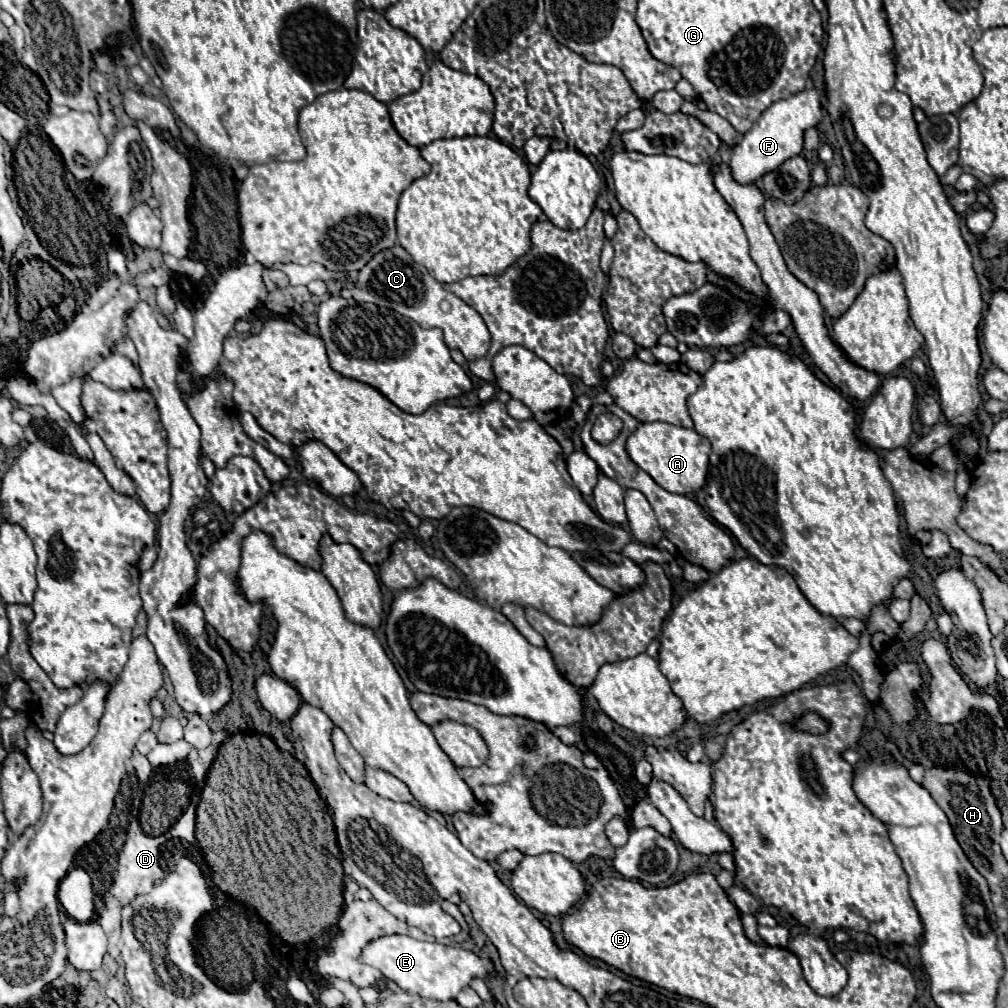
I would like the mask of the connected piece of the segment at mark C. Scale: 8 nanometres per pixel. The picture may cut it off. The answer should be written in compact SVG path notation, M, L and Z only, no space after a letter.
M395 244L393 248L381 250L373 256L357 274L355 284L349 288L351 298L357 302L373 302L383 308L391 308L405 318L411 318L421 328L441 328L445 334L445 344L449 350L461 350L467 360L479 360L487 354L491 346L489 330L469 304L445 290L421 264L417 264L405 248Z

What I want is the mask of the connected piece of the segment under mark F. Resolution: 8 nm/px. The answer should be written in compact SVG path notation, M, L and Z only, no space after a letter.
M815 88L797 92L785 100L773 102L763 114L761 118L751 126L751 130L743 136L743 140L731 150L731 170L733 170L733 178L739 184L751 184L757 178L761 178L763 174L779 168L785 160L799 156L803 152L803 134L807 128L815 128L821 118L821 96Z

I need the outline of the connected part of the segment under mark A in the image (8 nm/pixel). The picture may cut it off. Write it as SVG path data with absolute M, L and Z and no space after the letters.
M667 422L639 424L639 428L627 438L625 448L631 460L641 470L645 470L661 488L673 494L689 496L689 494L695 494L705 484L711 444L695 430L687 430L683 426L673 426Z

